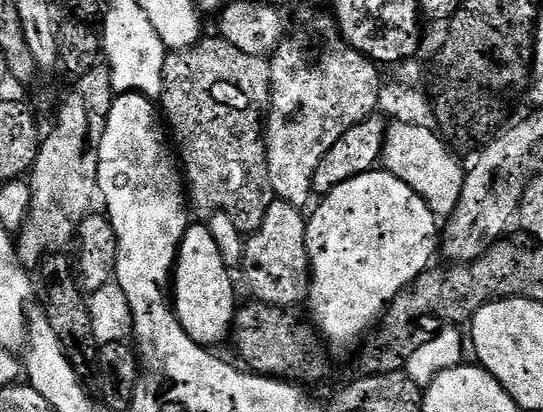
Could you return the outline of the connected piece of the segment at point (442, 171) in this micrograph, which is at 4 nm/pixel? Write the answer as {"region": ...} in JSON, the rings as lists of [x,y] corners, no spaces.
{"region":[[[393,121],[388,124],[385,132],[385,144],[381,150],[381,163],[384,170],[390,171],[395,177],[399,177],[399,181],[403,181],[415,194],[423,197],[423,201],[433,211],[433,214],[438,217],[447,217],[455,209],[465,184],[466,172],[466,168],[464,166],[460,167],[457,164],[456,157],[445,148],[444,142],[446,143],[446,140],[436,130]]]}

